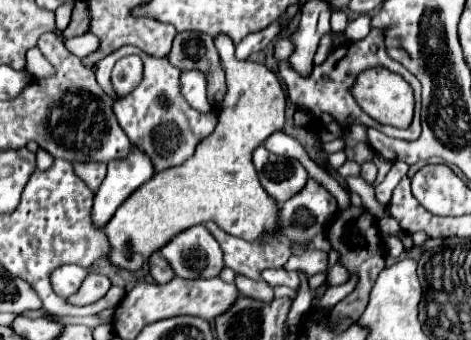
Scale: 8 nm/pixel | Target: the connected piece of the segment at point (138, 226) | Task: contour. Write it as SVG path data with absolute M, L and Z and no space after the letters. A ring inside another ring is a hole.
M219 33L215 47L227 75L227 93L219 105L219 125L197 145L193 157L177 167L157 171L105 223L103 233L111 247L105 259L119 269L139 271L175 235L207 221L245 241L257 241L265 231L277 235L277 205L261 187L251 153L271 133L283 129L285 93L275 73L265 65L237 61L233 55L235 45L227 35Z

